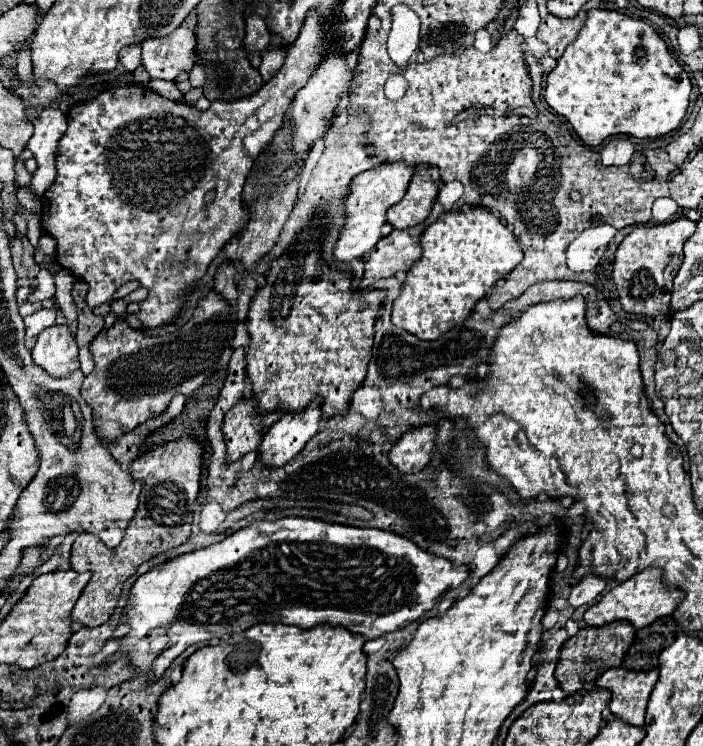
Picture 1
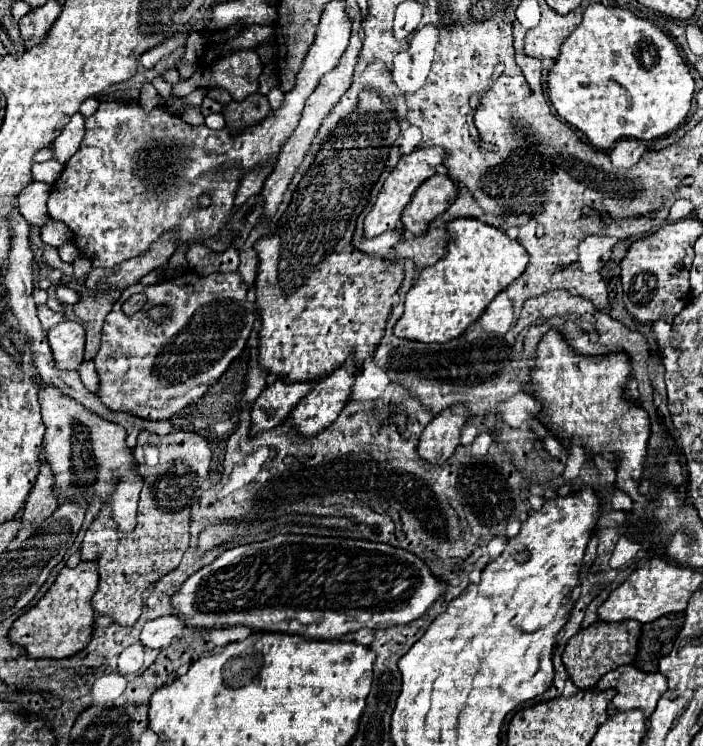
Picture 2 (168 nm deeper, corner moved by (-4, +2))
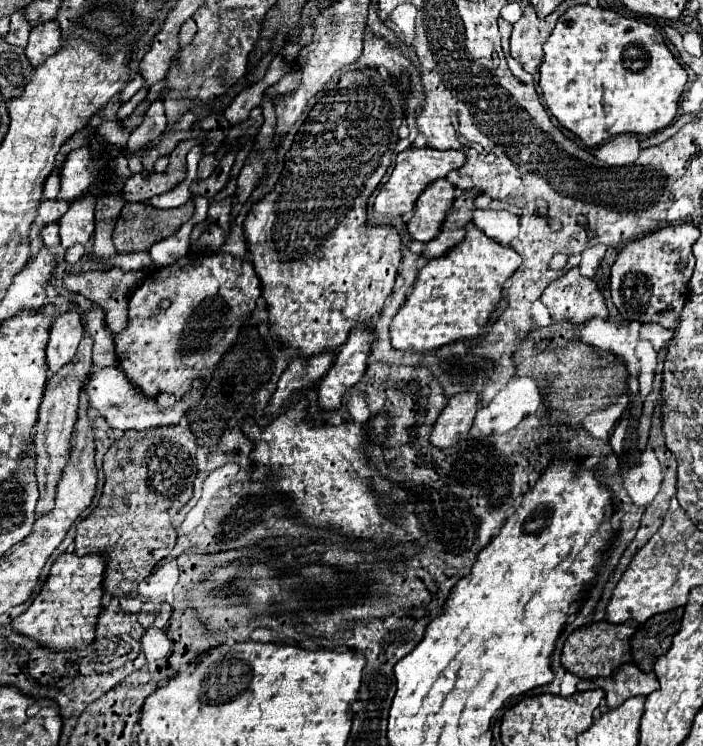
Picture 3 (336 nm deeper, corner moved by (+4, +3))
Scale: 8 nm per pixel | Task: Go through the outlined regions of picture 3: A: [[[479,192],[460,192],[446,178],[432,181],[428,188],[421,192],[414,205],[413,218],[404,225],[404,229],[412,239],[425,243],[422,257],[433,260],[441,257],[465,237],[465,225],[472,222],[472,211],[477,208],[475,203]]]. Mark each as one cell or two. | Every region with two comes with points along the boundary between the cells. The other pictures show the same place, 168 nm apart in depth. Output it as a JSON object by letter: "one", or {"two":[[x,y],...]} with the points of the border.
{"A":{"two":[[457,192],[445,213],[437,233],[425,243]]}}

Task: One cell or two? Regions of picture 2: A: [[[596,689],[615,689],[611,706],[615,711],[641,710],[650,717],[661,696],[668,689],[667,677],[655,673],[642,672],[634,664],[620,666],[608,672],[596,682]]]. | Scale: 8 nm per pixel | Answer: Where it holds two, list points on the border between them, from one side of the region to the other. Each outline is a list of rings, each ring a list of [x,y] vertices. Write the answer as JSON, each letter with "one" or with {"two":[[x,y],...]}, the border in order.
{"A":"one"}

